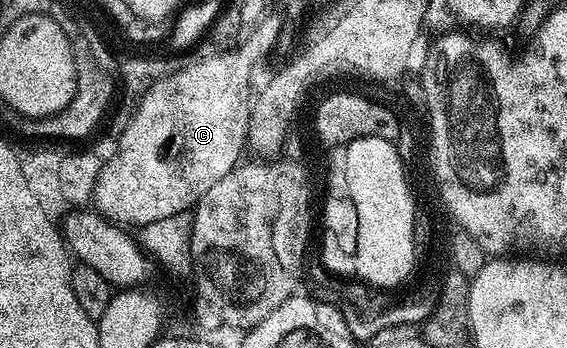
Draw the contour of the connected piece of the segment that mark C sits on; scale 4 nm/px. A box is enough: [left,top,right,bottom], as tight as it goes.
[90,58,250,228]

